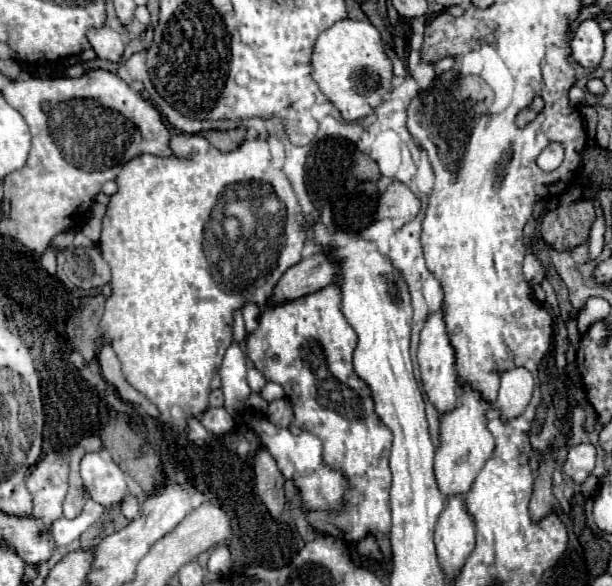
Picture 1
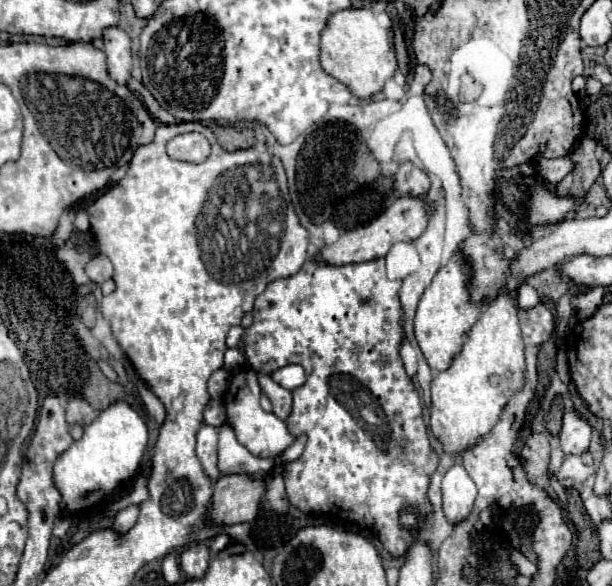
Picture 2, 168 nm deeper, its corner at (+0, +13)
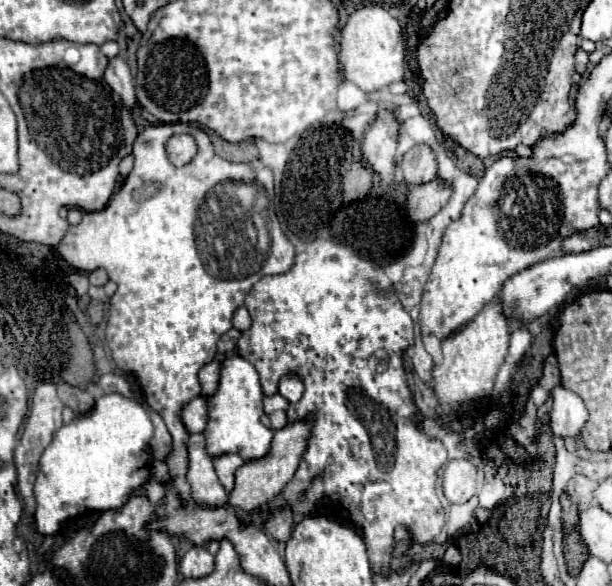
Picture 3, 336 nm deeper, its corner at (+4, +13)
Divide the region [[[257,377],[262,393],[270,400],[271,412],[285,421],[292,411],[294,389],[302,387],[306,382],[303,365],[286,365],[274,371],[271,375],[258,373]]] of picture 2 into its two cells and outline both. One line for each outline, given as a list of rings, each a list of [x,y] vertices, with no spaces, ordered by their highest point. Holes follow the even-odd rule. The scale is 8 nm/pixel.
[[[290,364],[271,373],[271,379],[284,389],[293,392],[294,389],[302,387],[306,382],[306,373],[303,365]]]
[[[258,373],[258,381],[262,388],[262,393],[270,400],[272,410],[276,417],[285,421],[292,411],[293,392],[284,389],[271,379],[271,375]]]

